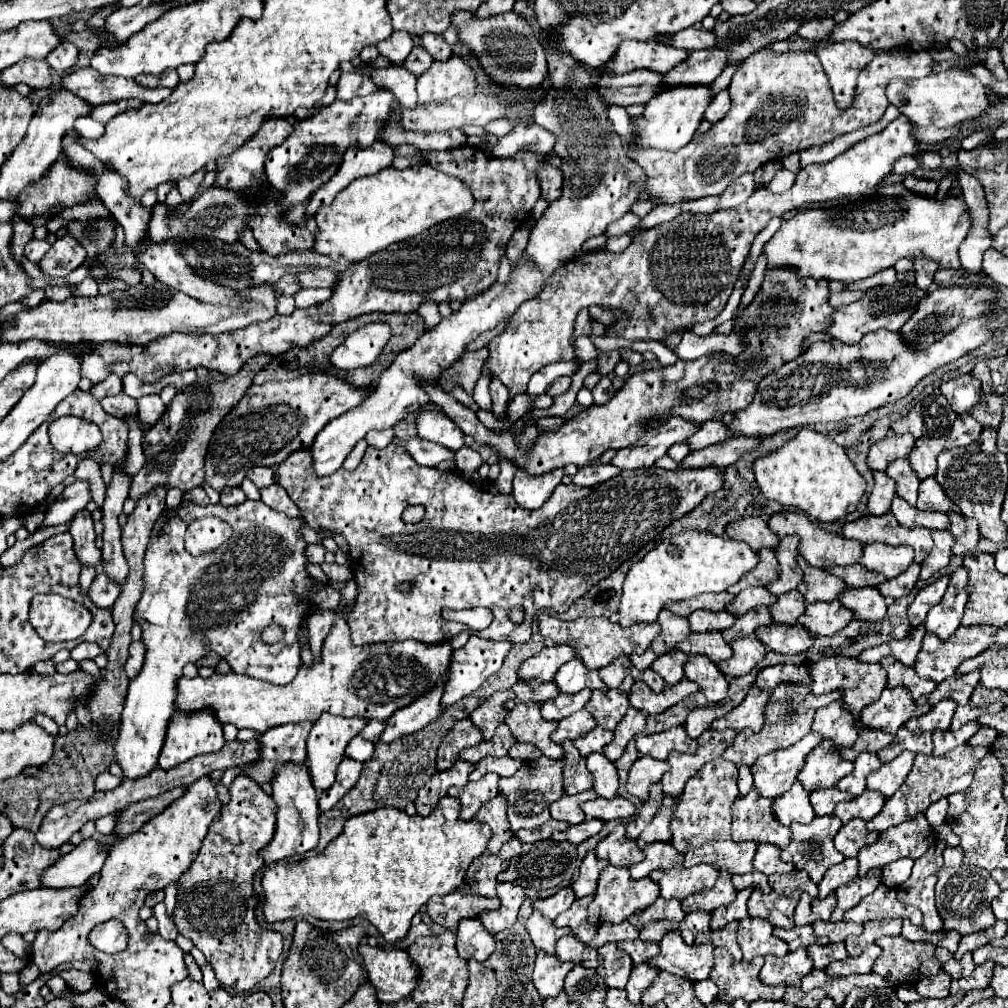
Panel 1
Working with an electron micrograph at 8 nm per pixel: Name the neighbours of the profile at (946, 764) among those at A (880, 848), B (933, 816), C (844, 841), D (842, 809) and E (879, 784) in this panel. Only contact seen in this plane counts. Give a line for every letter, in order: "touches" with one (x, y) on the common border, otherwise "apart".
A: touches (901, 823)
B: touches (933, 802)
C: touches (869, 830)
D: touches (878, 813)
E: touches (904, 779)

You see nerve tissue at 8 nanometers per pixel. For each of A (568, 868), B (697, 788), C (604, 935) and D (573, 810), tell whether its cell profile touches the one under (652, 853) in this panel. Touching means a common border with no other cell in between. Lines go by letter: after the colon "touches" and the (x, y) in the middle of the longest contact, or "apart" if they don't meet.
A: apart
B: touches (677, 851)
C: apart
D: apart

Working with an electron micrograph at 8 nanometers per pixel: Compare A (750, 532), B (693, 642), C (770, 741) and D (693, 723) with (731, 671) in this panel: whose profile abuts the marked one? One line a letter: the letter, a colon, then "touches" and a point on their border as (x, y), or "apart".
A: apart
B: touches (730, 657)
C: apart
D: apart

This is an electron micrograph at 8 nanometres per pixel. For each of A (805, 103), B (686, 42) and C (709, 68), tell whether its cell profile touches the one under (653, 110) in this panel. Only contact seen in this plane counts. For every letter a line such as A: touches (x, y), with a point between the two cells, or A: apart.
A: touches (659, 148)
B: apart
C: touches (686, 84)

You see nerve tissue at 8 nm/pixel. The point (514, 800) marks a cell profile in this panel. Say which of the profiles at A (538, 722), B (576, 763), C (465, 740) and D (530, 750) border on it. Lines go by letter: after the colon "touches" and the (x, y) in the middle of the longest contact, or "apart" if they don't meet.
A: touches (552, 757)
B: touches (563, 775)
C: apart
D: touches (532, 759)

